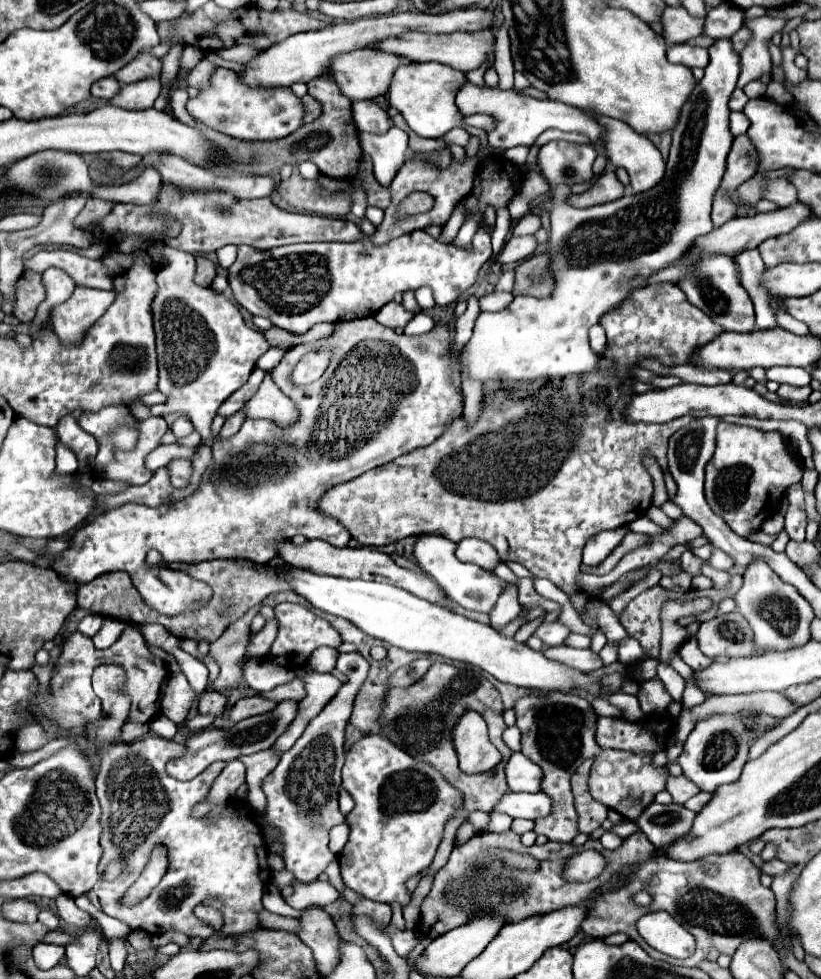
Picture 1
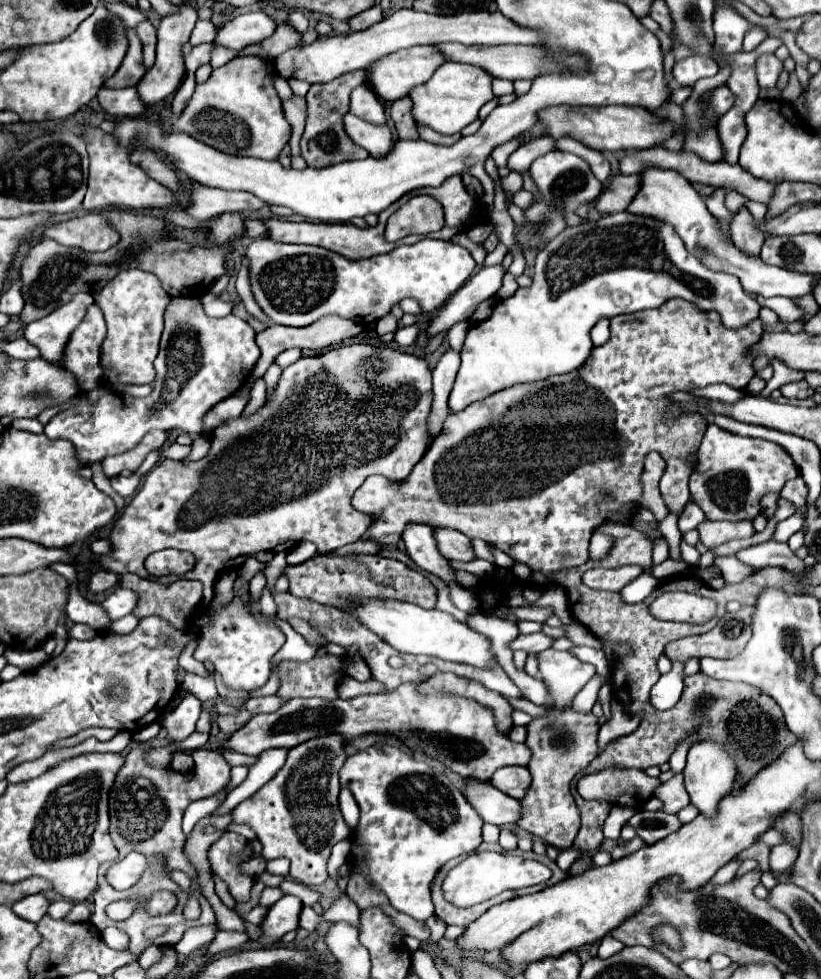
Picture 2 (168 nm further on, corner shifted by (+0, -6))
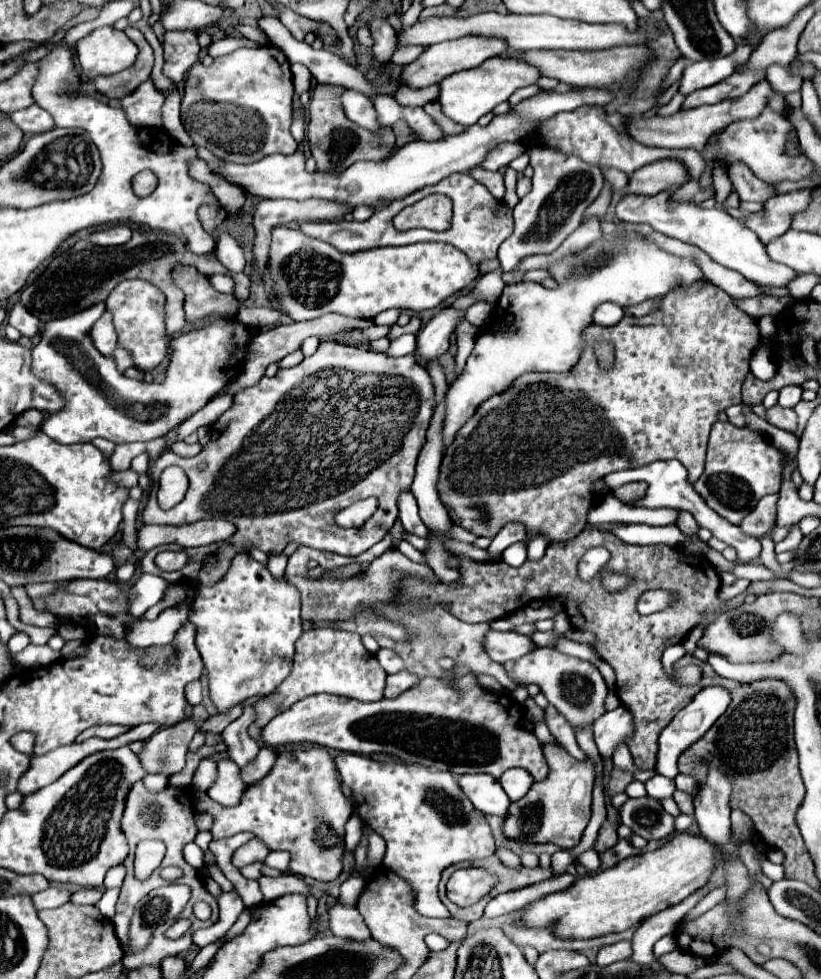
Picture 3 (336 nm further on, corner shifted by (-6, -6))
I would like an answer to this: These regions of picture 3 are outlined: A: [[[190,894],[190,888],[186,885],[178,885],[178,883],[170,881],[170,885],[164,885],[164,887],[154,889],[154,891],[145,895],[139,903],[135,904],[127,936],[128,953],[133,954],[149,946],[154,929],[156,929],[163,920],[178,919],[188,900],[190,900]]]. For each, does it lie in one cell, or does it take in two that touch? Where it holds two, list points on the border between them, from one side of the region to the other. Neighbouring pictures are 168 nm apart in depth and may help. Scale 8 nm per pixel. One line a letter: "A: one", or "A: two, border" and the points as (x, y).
A: one

